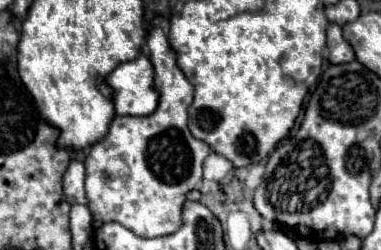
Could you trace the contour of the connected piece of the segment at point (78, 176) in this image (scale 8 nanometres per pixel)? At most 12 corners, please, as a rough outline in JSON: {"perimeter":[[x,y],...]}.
{"perimeter":[[71,162],[63,176],[63,194],[85,204],[85,166]]}

